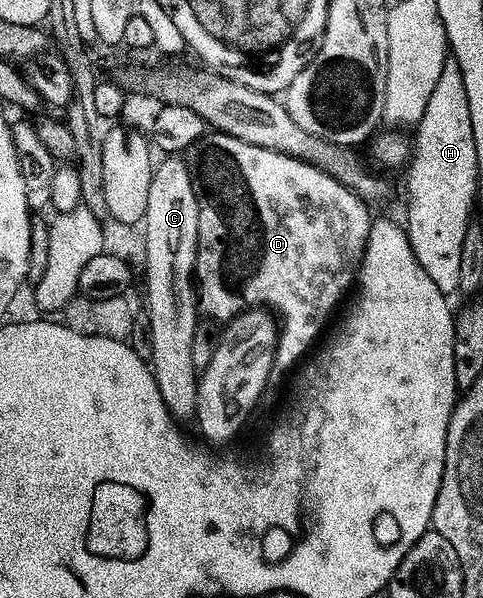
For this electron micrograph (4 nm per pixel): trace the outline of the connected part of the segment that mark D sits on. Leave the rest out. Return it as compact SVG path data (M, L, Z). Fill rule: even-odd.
M204 133L200 139L193 141L193 145L187 147L185 162L191 174L193 189L197 197L197 209L199 210L199 220L197 221L197 241L199 244L195 254L195 274L193 276L194 282L197 284L198 310L208 320L230 321L240 315L242 311L250 311L253 307L270 309L277 316L279 326L279 343L275 346L274 366L280 368L291 367L295 362L298 364L316 346L315 338L322 333L323 326L330 321L331 310L338 305L339 298L347 291L347 286L350 283L352 286L356 282L359 263L363 259L369 229L373 222L373 215L367 212L367 207L363 204L366 202L356 195L350 187L346 187L344 183L333 178L329 172L323 171L311 163L305 163L302 159L295 159L291 155L282 155L280 151L254 147L232 135Z

